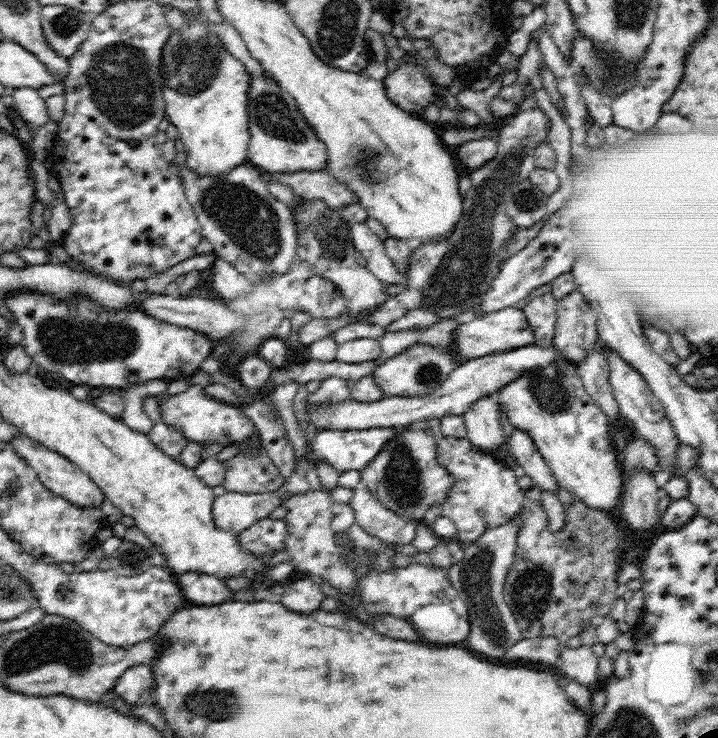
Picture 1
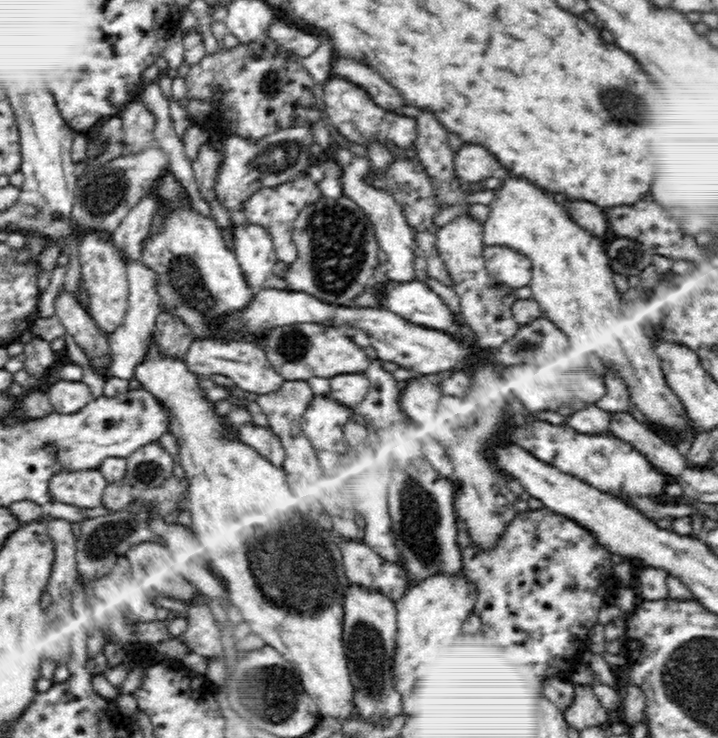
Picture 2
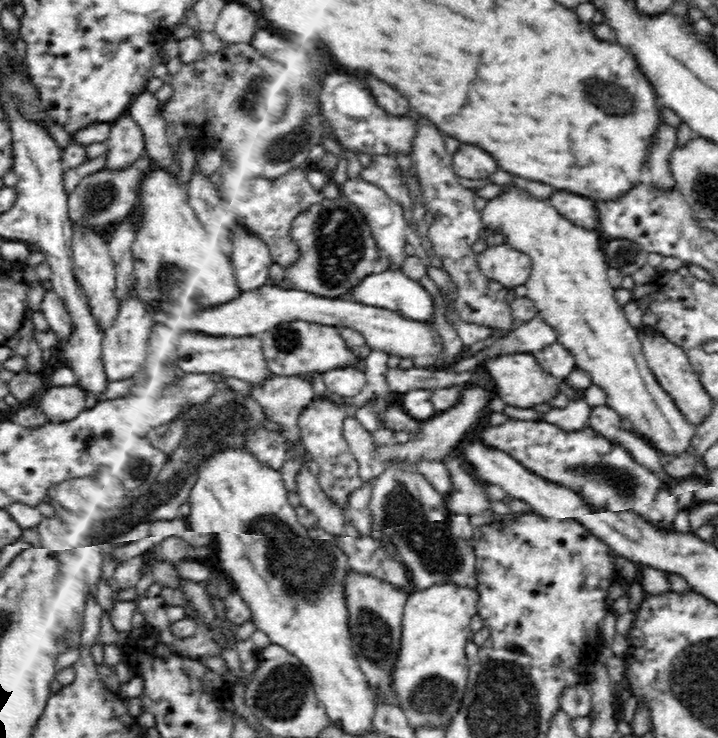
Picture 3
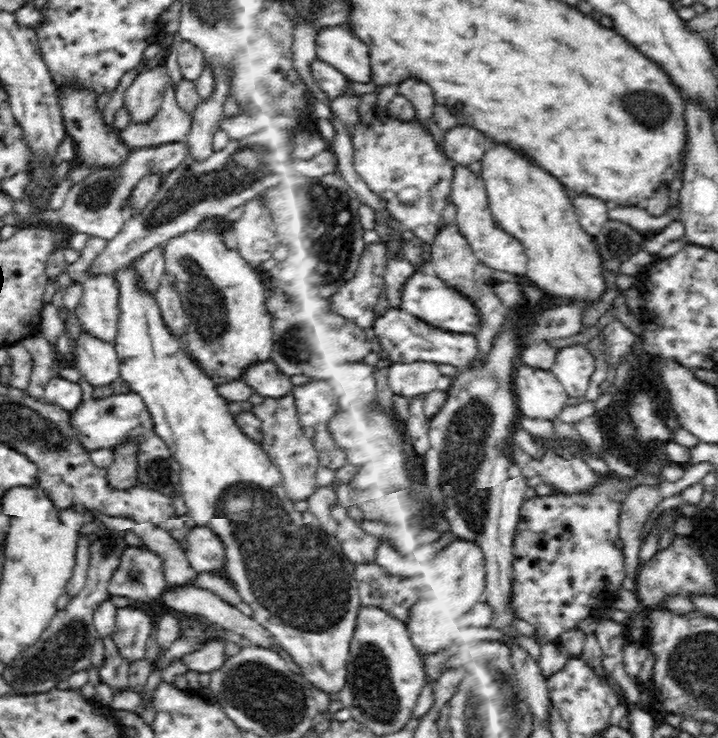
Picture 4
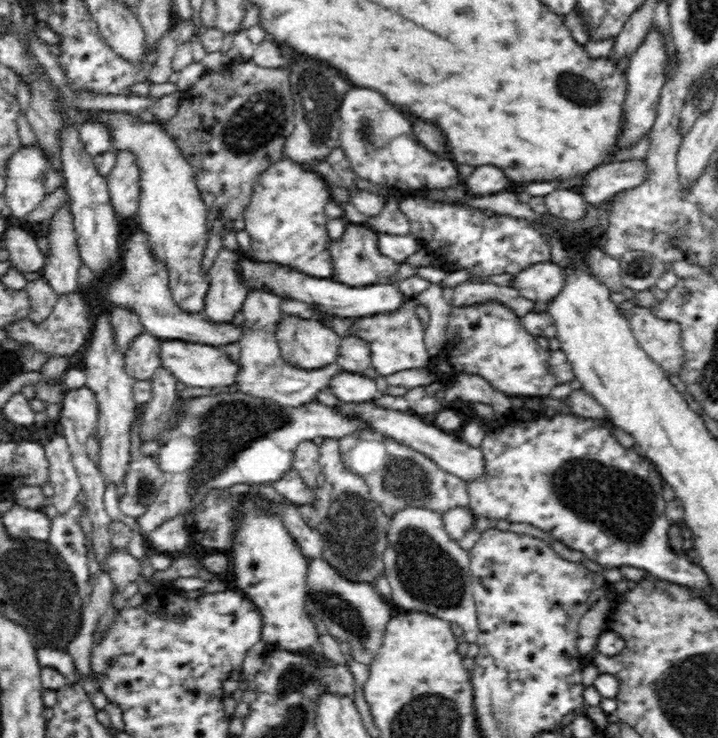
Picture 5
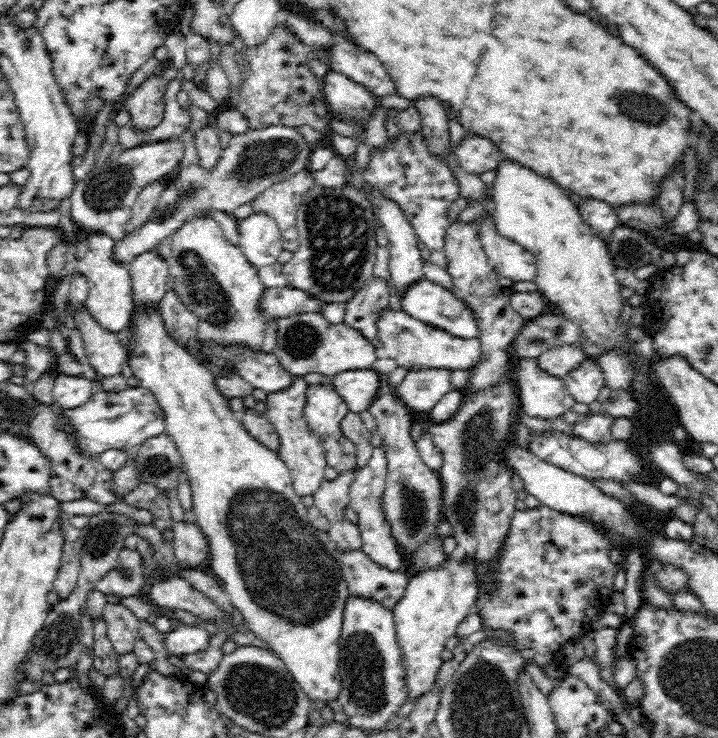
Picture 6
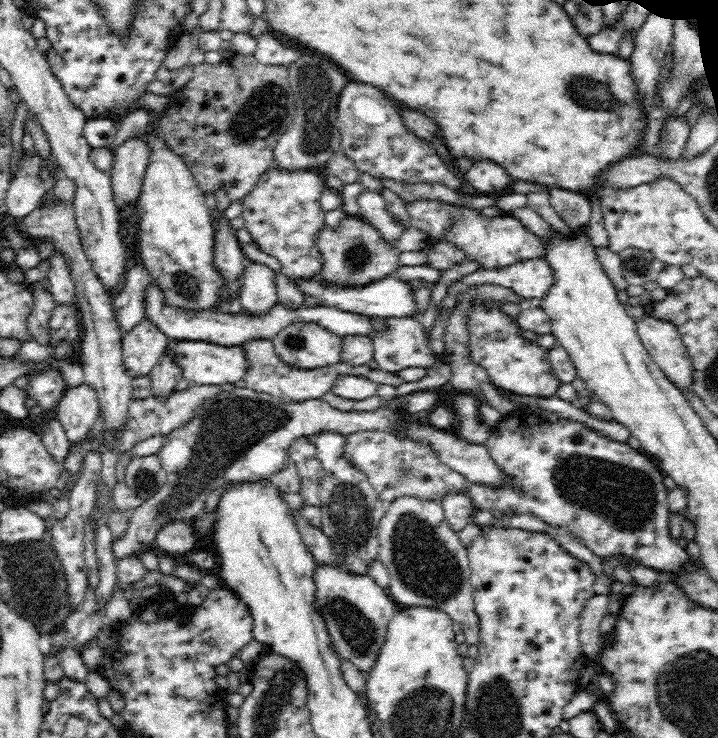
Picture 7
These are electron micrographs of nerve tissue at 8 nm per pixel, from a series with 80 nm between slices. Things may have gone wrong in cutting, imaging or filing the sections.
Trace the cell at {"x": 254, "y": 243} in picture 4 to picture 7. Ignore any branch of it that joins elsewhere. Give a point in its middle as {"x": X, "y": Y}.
{"x": 258, "y": 296}

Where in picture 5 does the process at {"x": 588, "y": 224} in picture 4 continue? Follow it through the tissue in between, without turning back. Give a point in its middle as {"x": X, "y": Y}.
{"x": 570, "y": 205}

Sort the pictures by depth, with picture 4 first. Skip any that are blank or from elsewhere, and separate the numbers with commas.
4, 6, 2, 3, 1, 7, 5

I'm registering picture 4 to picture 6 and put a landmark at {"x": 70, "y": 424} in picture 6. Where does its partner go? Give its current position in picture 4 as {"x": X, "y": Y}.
{"x": 64, "y": 430}

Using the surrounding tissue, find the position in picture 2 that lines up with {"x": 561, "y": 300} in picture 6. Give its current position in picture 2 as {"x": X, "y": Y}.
{"x": 557, "y": 303}

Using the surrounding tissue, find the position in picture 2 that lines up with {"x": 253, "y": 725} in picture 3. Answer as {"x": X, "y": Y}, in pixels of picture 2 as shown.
{"x": 245, "y": 727}

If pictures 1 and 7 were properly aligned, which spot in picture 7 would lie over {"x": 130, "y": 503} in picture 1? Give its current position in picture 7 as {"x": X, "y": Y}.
{"x": 619, "y": 315}

